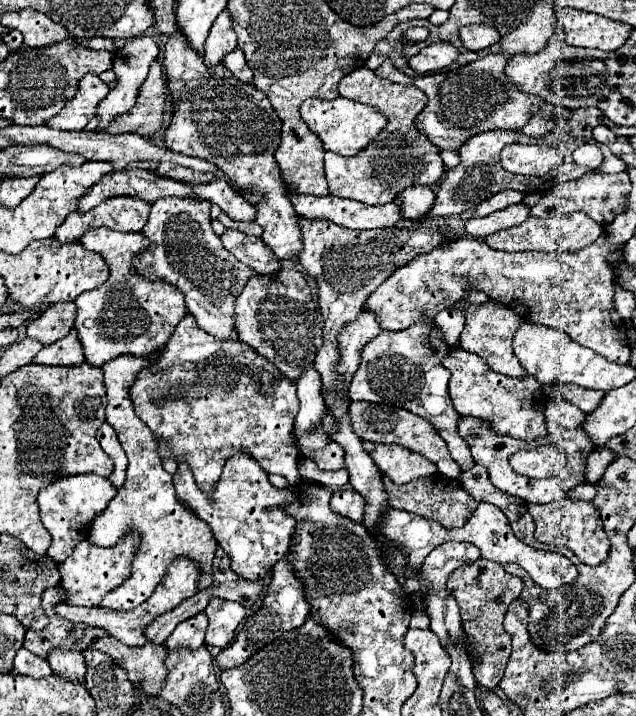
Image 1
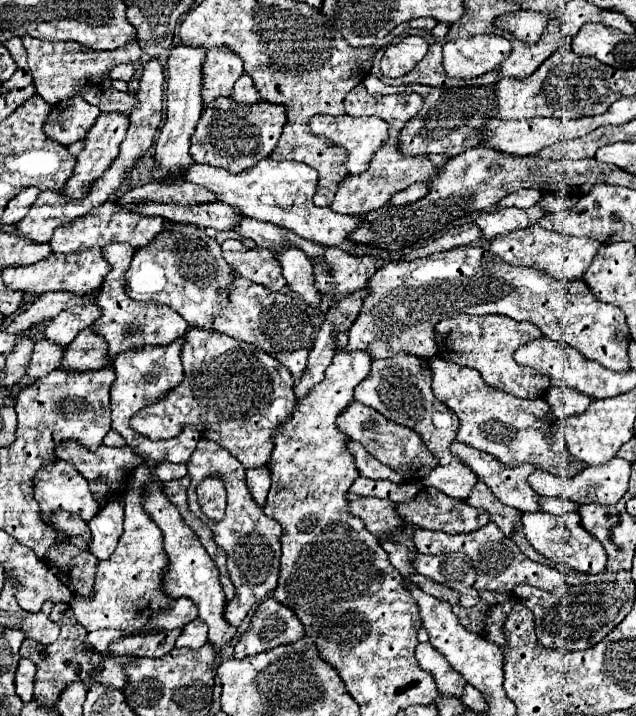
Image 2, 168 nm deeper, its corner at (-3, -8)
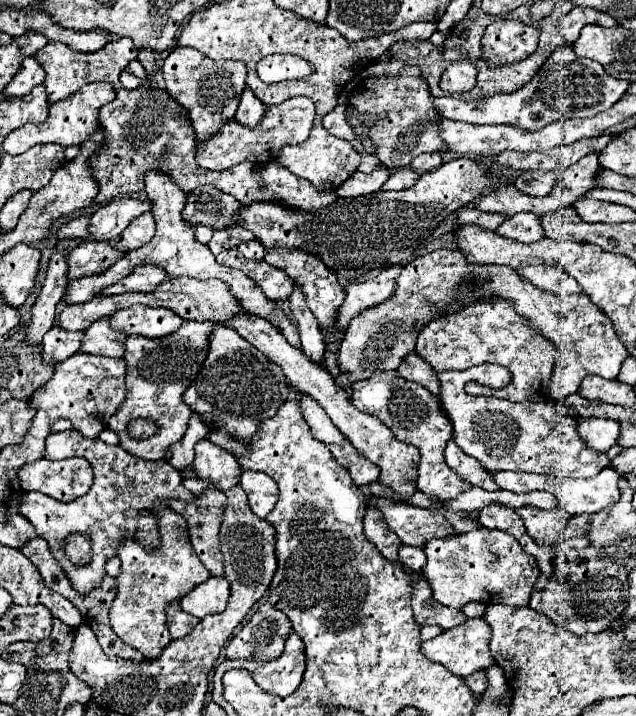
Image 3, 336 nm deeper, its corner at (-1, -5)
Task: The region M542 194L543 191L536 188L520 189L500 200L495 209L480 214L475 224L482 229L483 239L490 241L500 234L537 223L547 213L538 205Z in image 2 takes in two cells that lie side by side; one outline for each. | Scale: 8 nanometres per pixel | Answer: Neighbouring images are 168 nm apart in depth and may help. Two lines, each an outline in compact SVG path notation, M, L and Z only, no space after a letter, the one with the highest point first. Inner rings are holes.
M536 188L520 189L512 194L508 194L497 204L497 209L515 207L515 208L530 208L538 204L543 191Z
M538 204L530 208L508 207L502 209L493 209L480 214L475 220L483 232L483 239L490 241L495 236L514 230L528 228L531 224L535 224L540 218L546 216L546 210Z

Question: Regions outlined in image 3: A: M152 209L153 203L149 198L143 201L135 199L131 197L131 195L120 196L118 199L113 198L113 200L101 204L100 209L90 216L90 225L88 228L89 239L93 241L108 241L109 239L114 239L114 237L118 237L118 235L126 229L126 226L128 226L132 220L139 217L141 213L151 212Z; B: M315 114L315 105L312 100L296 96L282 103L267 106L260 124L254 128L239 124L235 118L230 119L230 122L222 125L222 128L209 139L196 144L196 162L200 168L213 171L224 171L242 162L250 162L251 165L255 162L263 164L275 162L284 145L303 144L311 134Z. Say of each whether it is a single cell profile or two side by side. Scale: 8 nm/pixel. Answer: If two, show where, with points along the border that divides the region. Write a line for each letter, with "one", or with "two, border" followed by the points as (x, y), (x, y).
A: one
B: one

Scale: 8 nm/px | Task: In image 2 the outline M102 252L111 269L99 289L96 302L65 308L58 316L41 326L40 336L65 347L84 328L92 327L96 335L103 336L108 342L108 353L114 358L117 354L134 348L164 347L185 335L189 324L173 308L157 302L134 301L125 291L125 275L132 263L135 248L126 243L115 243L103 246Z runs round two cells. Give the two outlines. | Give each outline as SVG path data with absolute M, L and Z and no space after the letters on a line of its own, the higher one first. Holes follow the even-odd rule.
M126 243L108 244L102 247L104 258L110 264L110 272L105 276L95 304L102 314L93 322L92 330L108 342L111 358L124 351L140 347L164 347L185 335L189 324L168 306L157 302L134 301L125 291L125 275L135 253L135 248Z
M95 303L72 305L41 326L40 336L64 347L68 346L84 328L91 327L101 314L101 308Z

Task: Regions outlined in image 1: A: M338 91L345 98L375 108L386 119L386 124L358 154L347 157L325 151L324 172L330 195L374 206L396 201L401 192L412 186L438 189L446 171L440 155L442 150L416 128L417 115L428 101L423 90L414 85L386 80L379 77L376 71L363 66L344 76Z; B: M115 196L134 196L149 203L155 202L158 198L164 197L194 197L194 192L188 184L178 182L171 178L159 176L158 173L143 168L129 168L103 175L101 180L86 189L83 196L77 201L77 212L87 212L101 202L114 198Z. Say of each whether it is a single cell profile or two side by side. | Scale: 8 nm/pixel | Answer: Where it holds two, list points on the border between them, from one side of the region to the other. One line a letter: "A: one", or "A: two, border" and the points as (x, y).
A: one
B: one

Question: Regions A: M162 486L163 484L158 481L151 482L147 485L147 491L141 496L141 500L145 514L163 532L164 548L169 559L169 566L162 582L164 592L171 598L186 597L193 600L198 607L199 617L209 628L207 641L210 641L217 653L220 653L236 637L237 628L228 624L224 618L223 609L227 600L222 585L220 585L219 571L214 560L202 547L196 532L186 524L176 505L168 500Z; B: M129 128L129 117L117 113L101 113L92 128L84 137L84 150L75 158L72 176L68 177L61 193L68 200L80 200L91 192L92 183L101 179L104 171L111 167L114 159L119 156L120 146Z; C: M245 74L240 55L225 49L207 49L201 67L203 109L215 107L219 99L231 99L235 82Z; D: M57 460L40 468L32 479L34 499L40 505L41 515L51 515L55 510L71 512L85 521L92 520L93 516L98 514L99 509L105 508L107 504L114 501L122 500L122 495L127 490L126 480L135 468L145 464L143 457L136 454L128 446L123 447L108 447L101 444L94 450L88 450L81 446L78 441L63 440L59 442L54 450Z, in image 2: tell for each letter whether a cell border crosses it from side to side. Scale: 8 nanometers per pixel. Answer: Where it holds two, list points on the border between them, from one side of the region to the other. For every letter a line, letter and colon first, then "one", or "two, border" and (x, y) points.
A: one
B: one
C: one
D: two, border (57, 459), (69, 461), (77, 469), (87, 482), (89, 490), (99, 508)

